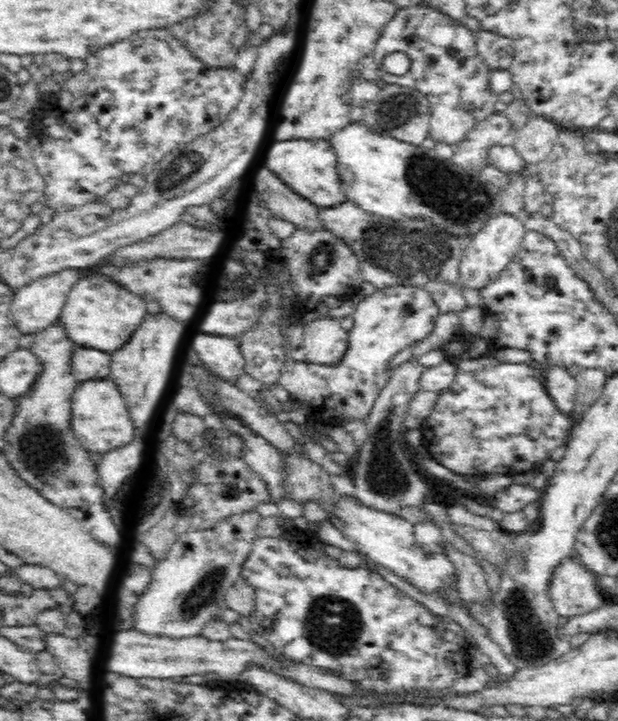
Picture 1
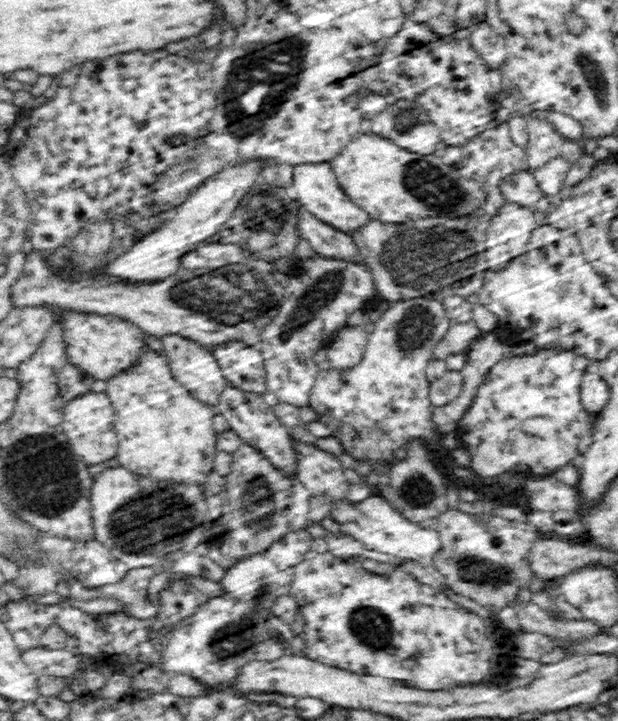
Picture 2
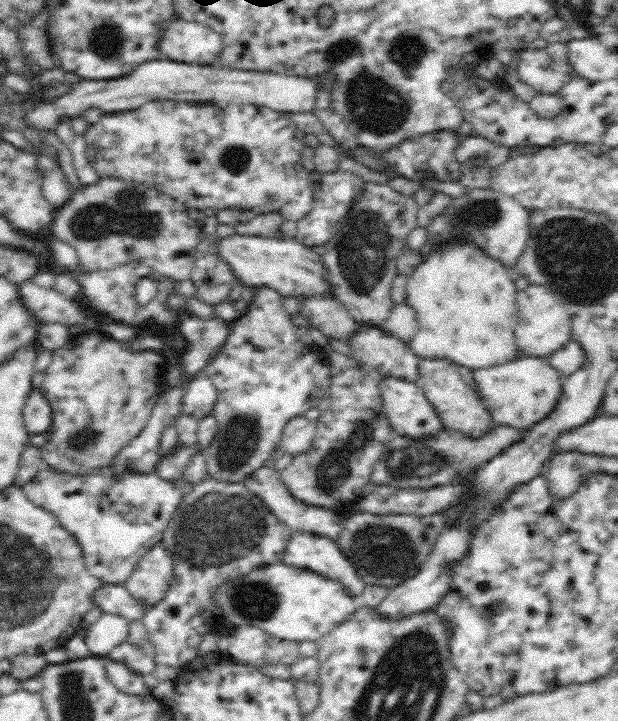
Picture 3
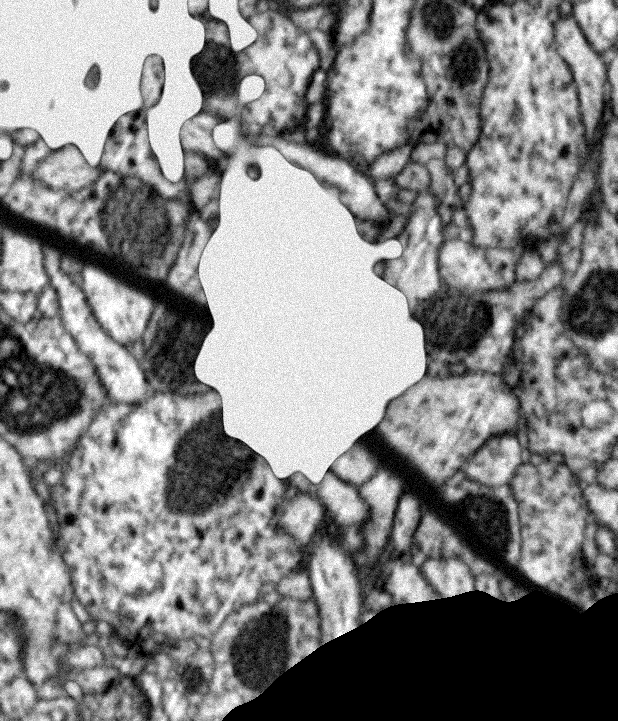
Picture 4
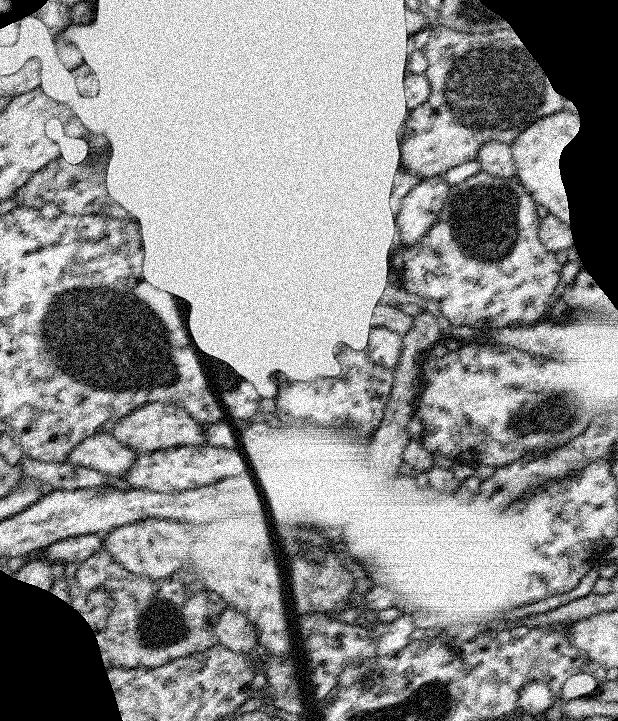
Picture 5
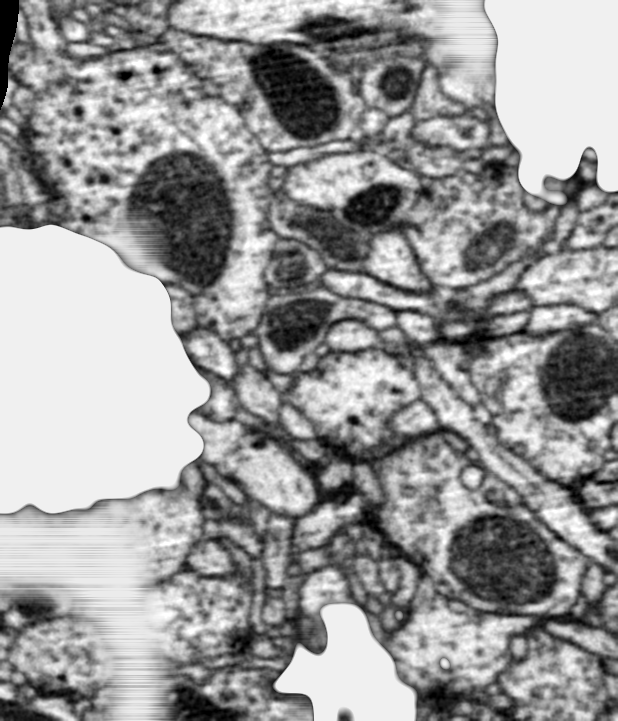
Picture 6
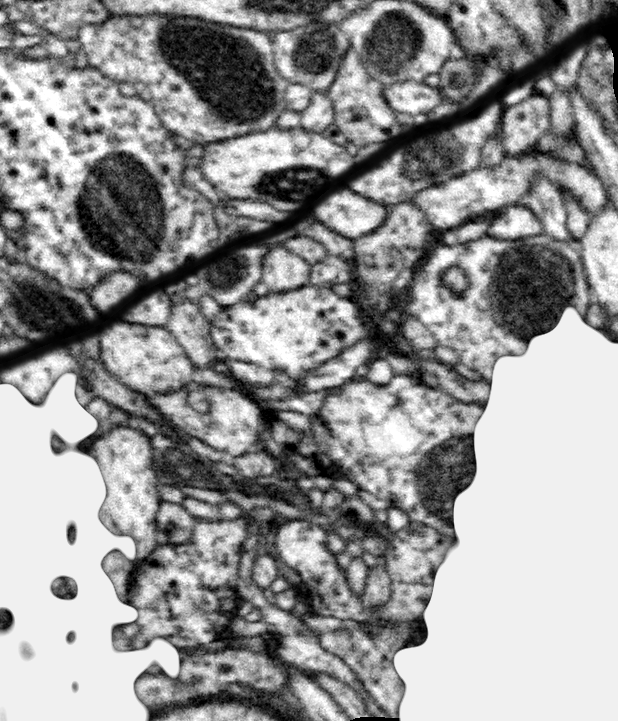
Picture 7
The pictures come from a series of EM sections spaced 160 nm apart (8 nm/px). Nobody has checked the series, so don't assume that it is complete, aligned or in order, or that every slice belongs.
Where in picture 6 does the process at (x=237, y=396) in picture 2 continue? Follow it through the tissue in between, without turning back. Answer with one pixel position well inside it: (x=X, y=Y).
(x=205, y=349)

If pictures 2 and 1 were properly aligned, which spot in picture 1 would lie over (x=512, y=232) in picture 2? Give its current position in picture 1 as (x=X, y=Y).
(x=499, y=235)

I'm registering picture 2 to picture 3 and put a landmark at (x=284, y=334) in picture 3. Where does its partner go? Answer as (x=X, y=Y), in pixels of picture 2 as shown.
(x=347, y=447)

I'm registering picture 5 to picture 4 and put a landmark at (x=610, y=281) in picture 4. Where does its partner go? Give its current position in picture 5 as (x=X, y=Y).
(x=387, y=679)

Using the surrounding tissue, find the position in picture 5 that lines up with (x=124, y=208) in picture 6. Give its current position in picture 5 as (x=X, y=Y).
(x=55, y=373)

